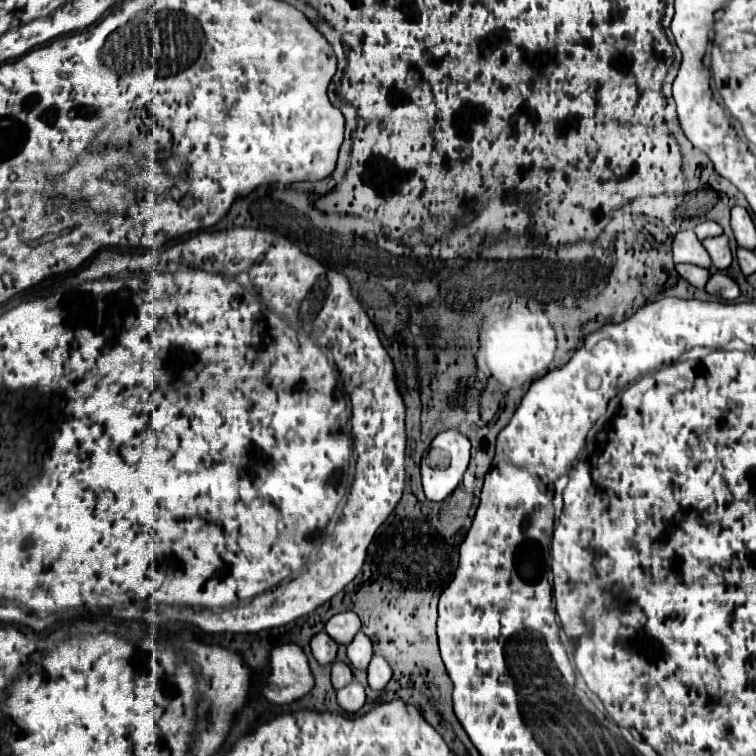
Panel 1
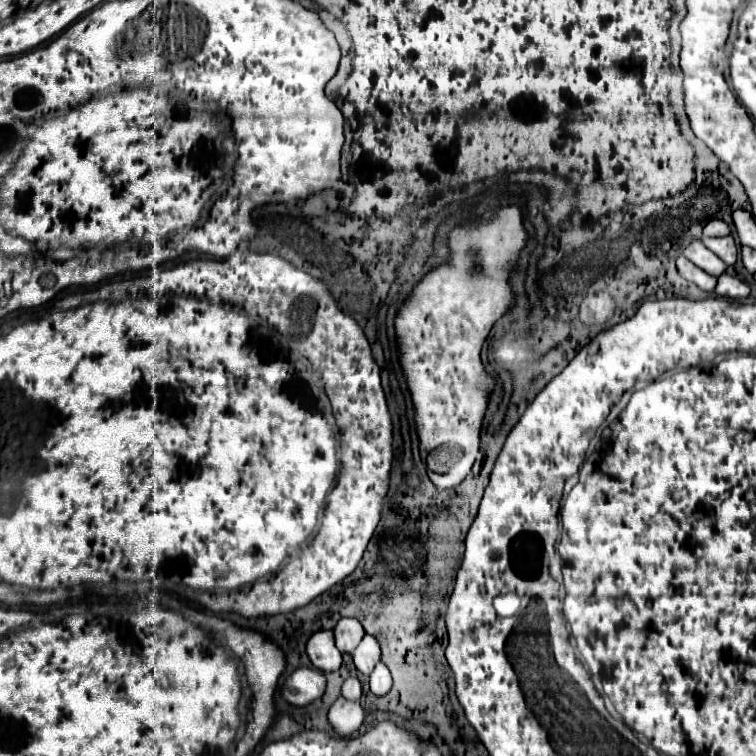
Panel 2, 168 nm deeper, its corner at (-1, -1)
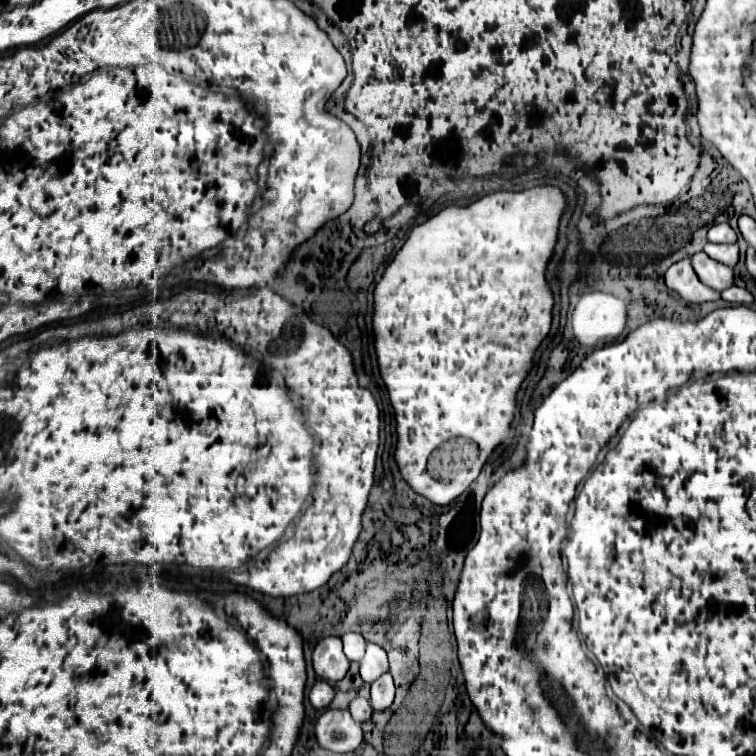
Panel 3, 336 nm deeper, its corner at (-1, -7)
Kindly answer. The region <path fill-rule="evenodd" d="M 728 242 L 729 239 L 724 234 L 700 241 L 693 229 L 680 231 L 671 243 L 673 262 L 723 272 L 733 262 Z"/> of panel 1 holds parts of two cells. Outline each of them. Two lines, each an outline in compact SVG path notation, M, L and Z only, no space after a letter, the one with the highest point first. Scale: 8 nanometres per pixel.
M693 229L680 231L673 237L671 253L675 264L694 264L701 268L712 269L712 261L706 248L696 236Z
M724 234L705 238L701 242L711 258L712 270L723 272L731 265L733 257L728 244L729 239Z

